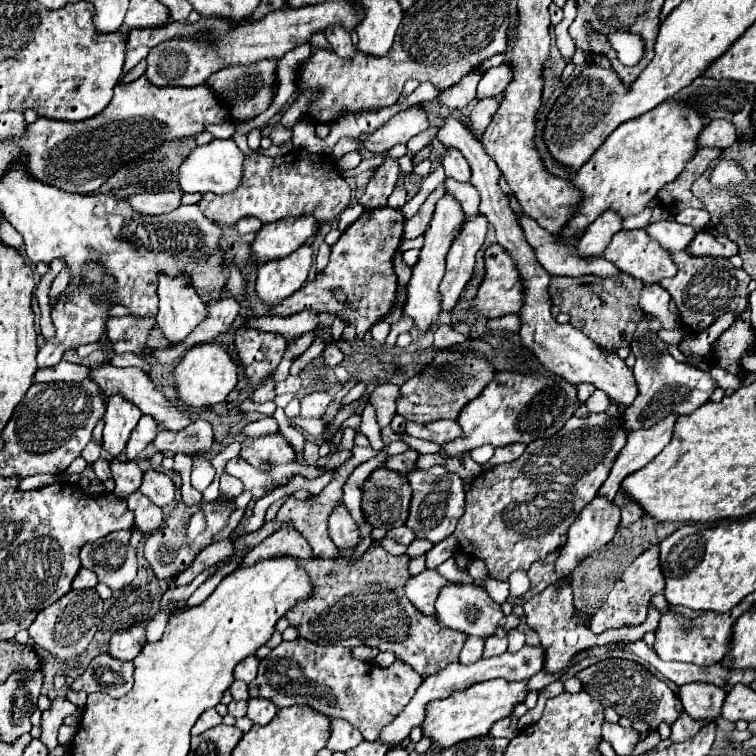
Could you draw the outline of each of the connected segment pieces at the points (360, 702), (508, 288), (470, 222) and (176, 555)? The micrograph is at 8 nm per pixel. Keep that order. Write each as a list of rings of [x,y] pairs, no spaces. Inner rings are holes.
[[[306,639],[282,641],[264,659],[260,659],[258,677],[250,683],[250,697],[264,697],[278,707],[308,705],[326,717],[340,717],[352,723],[366,741],[374,741],[382,727],[390,723],[414,697],[414,691],[422,683],[422,677],[396,659],[390,667],[378,667],[376,663],[364,663],[352,657],[348,647],[320,647]]]
[[[496,243],[490,245],[484,253],[484,269],[486,273],[472,301],[470,313],[486,319],[502,317],[506,313],[518,313],[518,307],[522,307],[522,287],[518,287],[518,271],[514,271],[514,261],[510,259],[510,255],[506,255],[506,251]]]
[[[482,213],[474,217],[466,215],[460,227],[460,233],[456,235],[446,257],[446,275],[442,279],[442,309],[444,311],[450,311],[456,305],[462,289],[470,281],[472,269],[474,269],[474,255],[484,243],[486,227],[488,227],[488,219]]]
[[[178,503],[176,505],[176,509],[164,519],[164,523],[162,523],[162,527],[154,533],[154,535],[150,535],[150,537],[146,537],[146,545],[144,545],[144,557],[148,559],[148,563],[152,565],[152,569],[154,569],[154,573],[158,575],[158,579],[168,579],[168,577],[172,577],[174,573],[178,573],[178,571],[184,571],[188,565],[190,565],[190,561],[204,549],[204,547],[208,547],[210,543],[212,543],[212,539],[214,539],[214,535],[226,525],[226,521],[228,521],[228,517],[230,517],[230,513],[234,511],[234,507],[232,505],[228,505],[226,509],[222,509],[222,511],[214,511],[214,507],[212,507],[212,503],[206,503],[204,505],[204,513],[206,513],[206,521],[208,521],[208,529],[202,533],[202,535],[198,535],[198,539],[190,545],[188,541],[186,541],[186,523],[188,523],[188,519],[196,513],[196,509],[198,507],[192,507],[192,509],[186,509],[182,503]]]

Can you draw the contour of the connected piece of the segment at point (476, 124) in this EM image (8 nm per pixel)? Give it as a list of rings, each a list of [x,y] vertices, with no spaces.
[[[482,99],[482,101],[478,101],[478,105],[472,109],[472,113],[468,117],[468,123],[466,123],[470,133],[472,135],[482,133],[490,125],[496,109],[498,109],[498,101],[496,99]]]

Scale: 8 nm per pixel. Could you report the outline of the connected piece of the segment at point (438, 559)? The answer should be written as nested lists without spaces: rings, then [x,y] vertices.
[[[453,535],[447,537],[440,543],[436,544],[428,553],[425,554],[427,569],[436,569],[437,566],[452,557],[455,553],[455,547],[458,547],[458,542]]]

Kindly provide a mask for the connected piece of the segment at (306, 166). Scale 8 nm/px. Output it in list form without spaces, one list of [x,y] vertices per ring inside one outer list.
[[[292,151],[280,157],[254,155],[246,157],[244,181],[234,195],[202,195],[200,211],[218,225],[234,225],[242,217],[258,217],[262,223],[274,223],[288,217],[312,215],[320,225],[334,221],[346,207],[350,207],[352,191],[334,159],[328,155]]]

